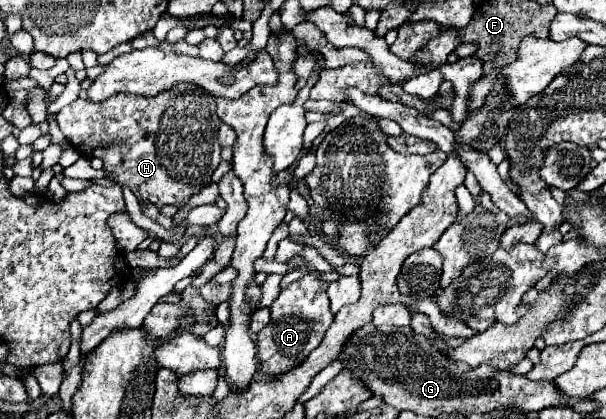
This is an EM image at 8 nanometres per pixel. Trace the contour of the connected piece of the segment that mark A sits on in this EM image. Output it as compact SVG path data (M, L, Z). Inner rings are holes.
M292 256L288 262L294 270L308 268L310 272L302 276L300 280L292 282L288 288L284 288L278 298L270 306L270 322L256 334L256 346L258 346L258 358L262 362L262 368L266 374L276 376L282 374L296 364L300 364L322 340L324 332L330 328L334 314L330 312L330 300L326 294L328 282L320 278L320 272L312 268L302 256Z

